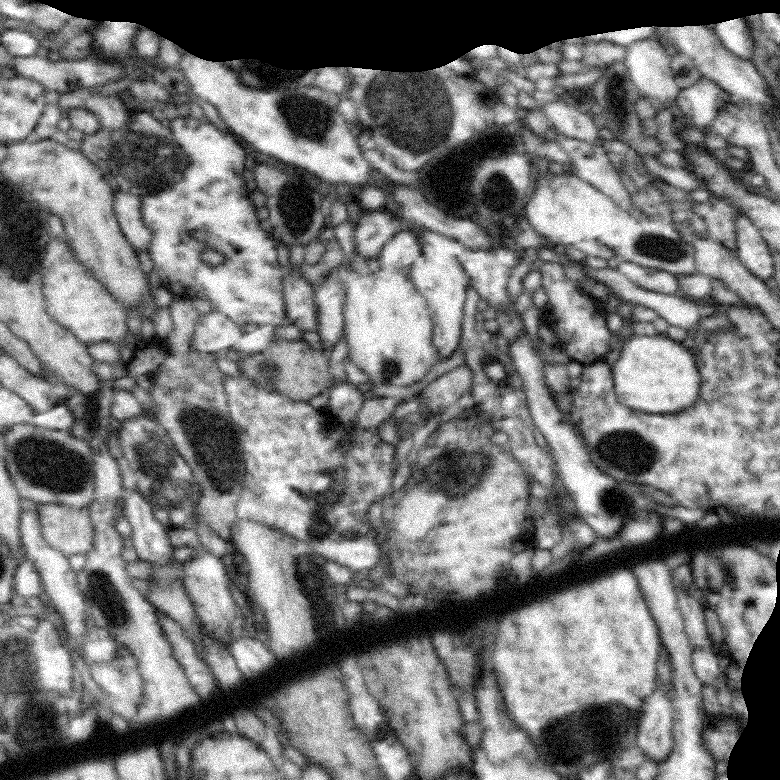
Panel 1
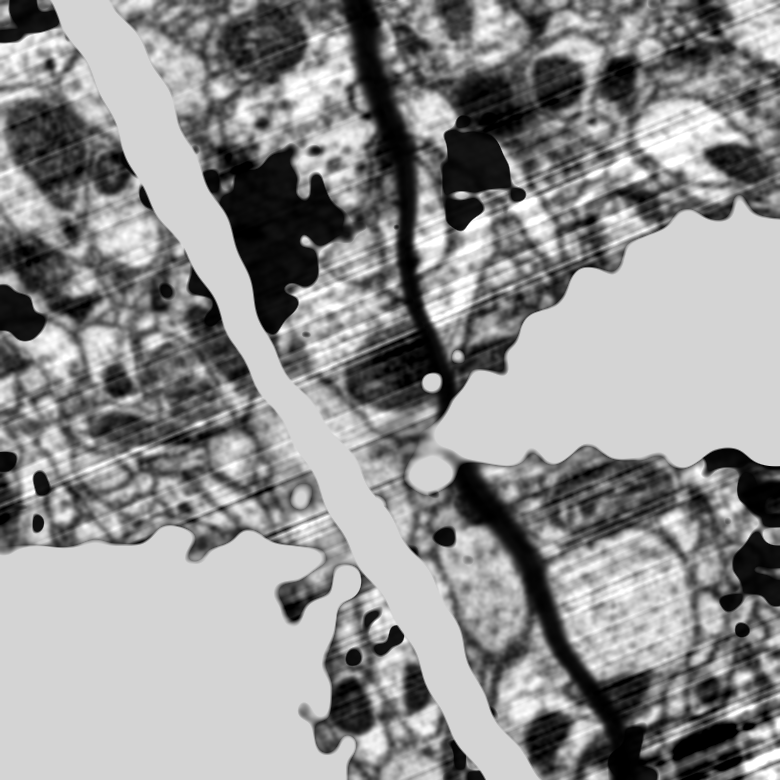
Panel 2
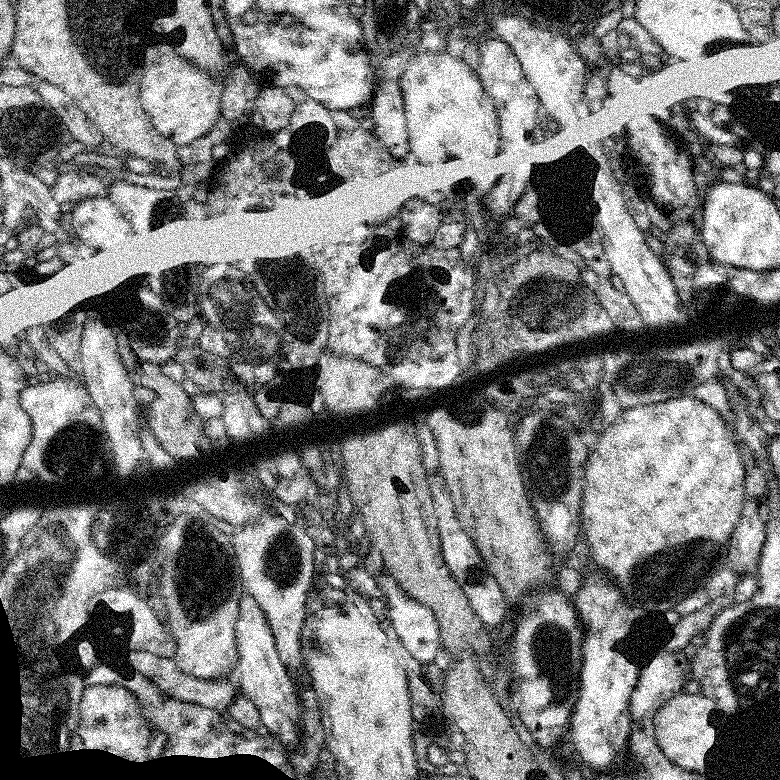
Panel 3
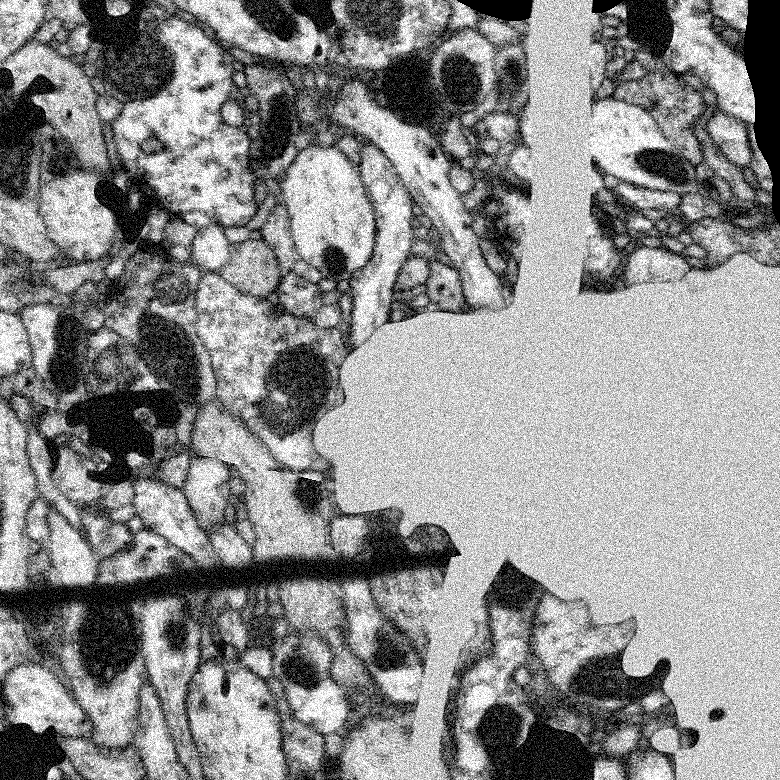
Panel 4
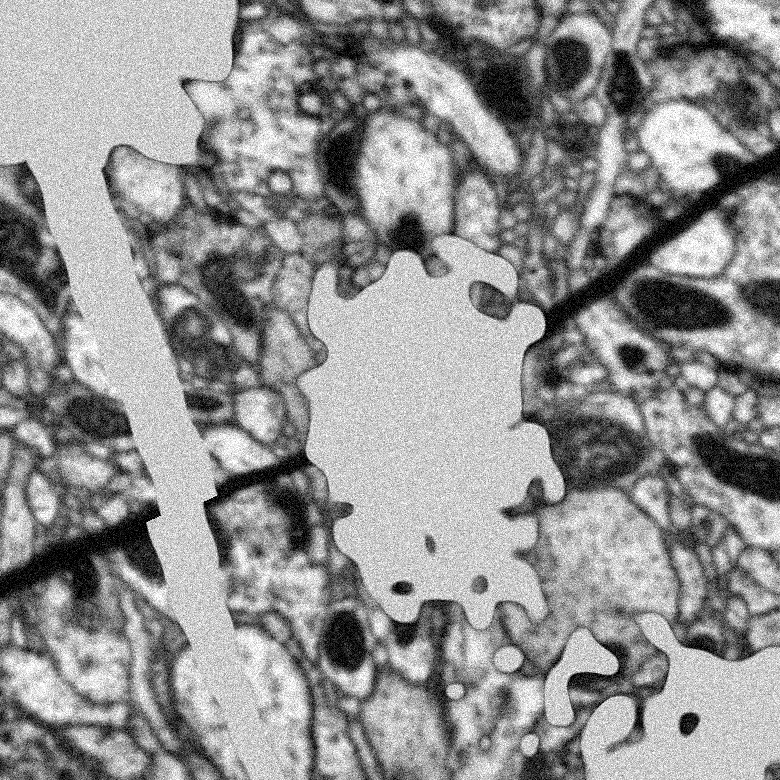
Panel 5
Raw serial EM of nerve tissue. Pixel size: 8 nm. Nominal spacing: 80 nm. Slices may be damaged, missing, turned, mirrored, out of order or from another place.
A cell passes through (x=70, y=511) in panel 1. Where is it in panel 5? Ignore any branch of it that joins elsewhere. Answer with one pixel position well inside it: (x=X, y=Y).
(x=77, y=467)

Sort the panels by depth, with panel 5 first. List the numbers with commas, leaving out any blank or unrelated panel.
5, 2, 4, 3, 1

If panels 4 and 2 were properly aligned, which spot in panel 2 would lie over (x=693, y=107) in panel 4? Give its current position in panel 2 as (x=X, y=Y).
(x=769, y=101)

